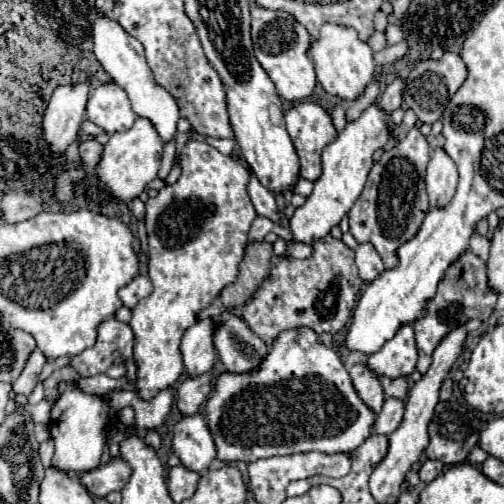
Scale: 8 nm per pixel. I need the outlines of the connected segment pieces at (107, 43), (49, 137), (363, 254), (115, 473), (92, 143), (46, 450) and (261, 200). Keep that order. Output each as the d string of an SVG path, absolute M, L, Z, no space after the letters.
M96 13L92 39L94 39L94 55L102 63L104 71L112 77L112 81L118 83L128 93L134 113L138 117L146 117L148 121L152 121L152 125L156 127L156 131L164 143L170 141L176 135L176 123L180 119L180 111L178 111L176 99L154 81L152 71L146 65L142 43L136 41L130 33L124 31L124 27L120 23L116 23L112 17L108 17L104 13Z
M86 75L82 83L62 85L54 91L42 123L44 139L52 145L52 151L66 151L76 139L80 123L84 121L90 89L92 75Z
M360 243L356 249L356 265L360 269L360 277L364 281L372 281L376 275L380 275L386 267L376 253L376 249L370 243Z
M118 457L106 465L100 465L80 475L80 481L84 481L84 487L94 497L106 497L112 491L122 491L130 475L132 475L132 467L122 457Z
M86 139L86 141L80 143L80 159L90 169L96 169L98 167L100 157L102 157L102 151L104 151L104 145L100 145L96 139Z
M46 439L44 443L40 443L40 459L42 459L44 467L50 467L52 455L54 455L54 441L52 439Z
M252 175L252 179L250 179L248 193L250 193L252 203L254 203L254 207L256 207L256 213L258 213L260 217L266 217L266 219L270 219L272 223L278 223L278 225L282 223L280 213L278 213L278 207L276 207L276 201L274 201L274 195L268 193L268 189L264 189L264 187L260 185L260 181L256 181L254 175Z

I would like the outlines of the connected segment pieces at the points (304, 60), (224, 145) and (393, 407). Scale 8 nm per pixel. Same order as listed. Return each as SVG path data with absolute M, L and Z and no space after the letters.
M252 5L252 41L254 41L254 55L268 73L268 77L274 81L276 91L282 99L288 101L300 101L314 93L318 81L314 73L314 63L308 57L310 47L310 33L308 29L296 21L290 13L280 9L264 9L258 5Z
M211 137L206 138L206 142L211 146L218 149L222 154L229 155L237 146L237 142L234 138L232 139L214 139Z
M388 397L384 401L382 411L378 413L374 431L382 433L382 435L390 435L400 425L402 417L404 417L404 401L396 399L396 397Z

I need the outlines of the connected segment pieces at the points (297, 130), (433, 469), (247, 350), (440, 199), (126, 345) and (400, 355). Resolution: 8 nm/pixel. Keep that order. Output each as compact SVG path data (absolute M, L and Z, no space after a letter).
M304 101L286 113L286 129L300 157L300 177L316 181L322 173L322 149L336 139L332 117L314 101Z
M426 461L426 463L422 465L422 469L418 471L418 475L420 475L420 481L422 481L422 483L430 483L430 481L434 481L442 471L444 471L444 465L442 465L440 461Z
M224 311L218 319L222 325L216 329L214 345L224 367L238 375L254 373L270 353L270 347L256 337L234 313Z
M442 147L432 151L426 175L426 189L430 195L430 205L446 205L452 199L458 183L458 169L456 163L448 157Z
M108 319L98 329L96 345L72 357L70 365L80 377L94 377L106 373L116 359L130 359L134 353L134 331L128 323L118 319Z
M404 325L392 341L386 341L380 353L374 353L368 357L368 367L374 369L378 375L388 375L388 377L408 377L418 363L418 349L416 349L416 339L414 339L414 327Z

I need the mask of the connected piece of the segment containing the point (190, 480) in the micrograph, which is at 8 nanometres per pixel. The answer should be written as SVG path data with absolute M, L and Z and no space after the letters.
M184 465L174 467L168 477L168 491L172 493L172 499L176 503L182 503L184 499L192 497L196 493L198 479L200 479L200 475L196 471L186 469Z

